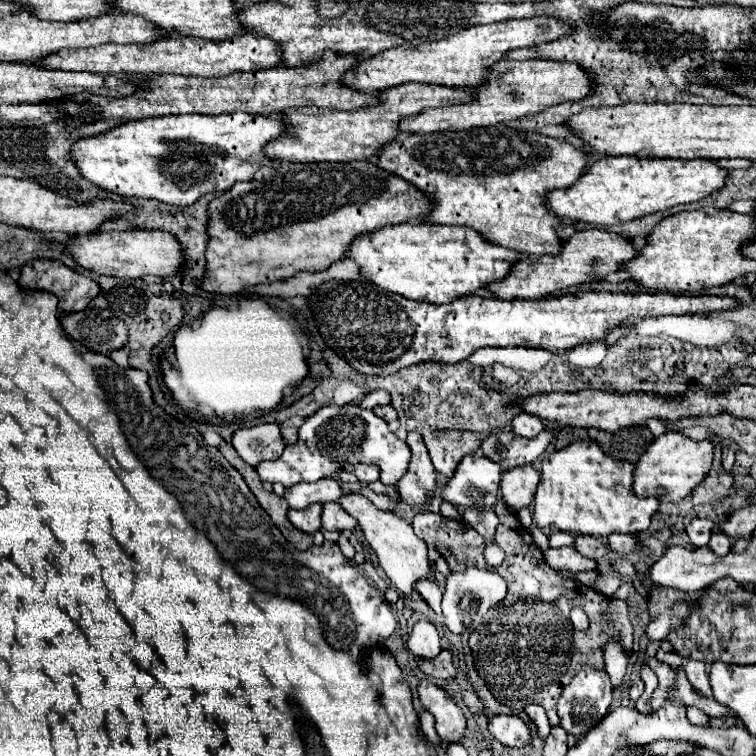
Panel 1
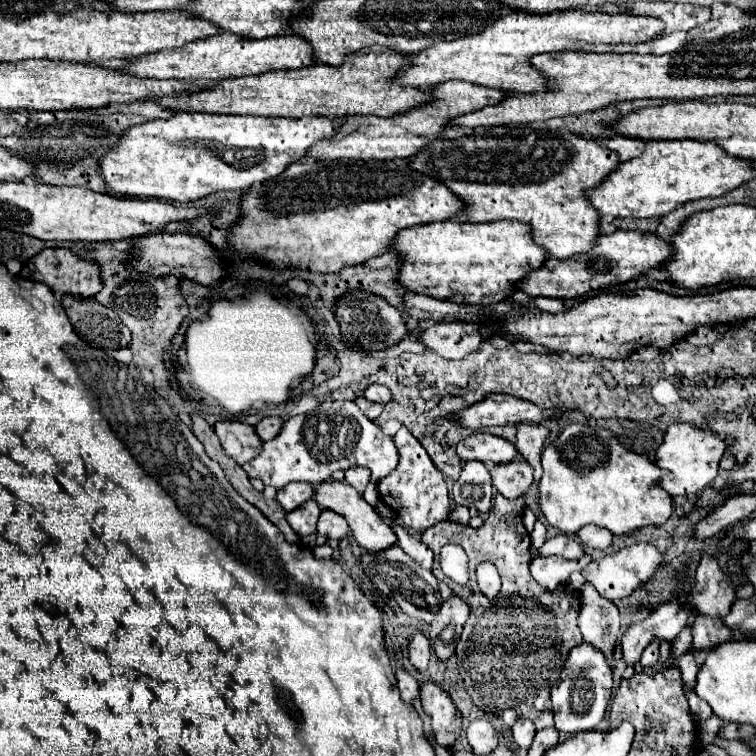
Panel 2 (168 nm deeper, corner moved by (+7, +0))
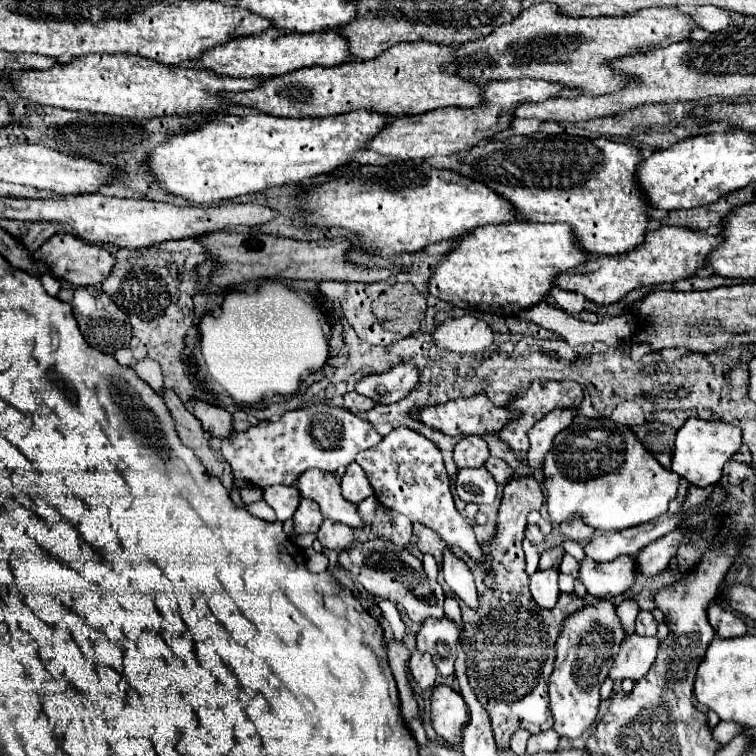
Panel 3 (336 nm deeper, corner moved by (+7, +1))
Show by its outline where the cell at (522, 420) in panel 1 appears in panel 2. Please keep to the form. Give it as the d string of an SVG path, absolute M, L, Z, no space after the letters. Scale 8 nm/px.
M519 424L517 426L517 450L521 458L533 468L535 480L541 478L541 450L549 436L549 428L543 424Z

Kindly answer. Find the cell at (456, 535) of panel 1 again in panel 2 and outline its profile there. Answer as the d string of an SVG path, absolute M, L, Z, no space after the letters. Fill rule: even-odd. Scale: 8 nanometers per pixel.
M497 494L489 518L481 528L441 522L425 530L421 542L435 552L437 560L439 550L445 544L459 544L469 556L471 580L465 588L459 588L457 596L469 604L471 614L457 644L457 664L473 704L481 712L499 716L509 728L519 718L527 718L535 724L537 730L543 730L553 726L549 692L561 676L565 656L573 644L583 642L577 626L577 614L581 606L579 594L567 584L553 592L545 592L541 586L533 584L529 572L531 538L523 526L525 508L525 498L507 500ZM477 558L489 560L499 568L503 586L497 598L485 598L477 590L473 570ZM529 592L535 592L535 596Z

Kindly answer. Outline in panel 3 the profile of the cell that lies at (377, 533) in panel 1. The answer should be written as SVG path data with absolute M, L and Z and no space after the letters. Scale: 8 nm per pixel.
M305 471L299 477L297 487L301 497L309 497L319 503L323 517L349 525L351 529L363 529L365 521L359 517L353 503L341 495L341 481L337 475L325 475L323 471Z

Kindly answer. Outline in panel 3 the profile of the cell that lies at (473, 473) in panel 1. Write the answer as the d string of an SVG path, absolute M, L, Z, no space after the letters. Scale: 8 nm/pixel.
M485 467L459 469L455 477L455 489L461 501L475 505L489 505L495 501L497 495L497 483Z

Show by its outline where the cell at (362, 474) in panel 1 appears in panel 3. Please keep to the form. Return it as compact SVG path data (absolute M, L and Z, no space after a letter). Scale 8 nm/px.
M351 463L347 467L347 473L343 475L343 481L341 481L341 489L343 489L345 499L349 499L351 503L361 503L369 495L373 495L373 487L365 471L361 471L357 463Z

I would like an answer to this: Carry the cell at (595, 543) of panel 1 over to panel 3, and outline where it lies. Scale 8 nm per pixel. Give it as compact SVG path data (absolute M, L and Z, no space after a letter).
M557 545L557 547L551 547L551 549L545 549L543 553L541 553L541 567L539 569L549 569L549 567L557 567L559 563L561 563L561 559L563 559L563 555L565 555L565 551L563 551L563 547L561 545Z

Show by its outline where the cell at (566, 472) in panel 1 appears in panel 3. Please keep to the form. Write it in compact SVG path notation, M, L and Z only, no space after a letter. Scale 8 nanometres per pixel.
M609 419L601 421L575 421L563 433L553 439L553 447L545 455L543 463L543 489L547 497L547 513L551 523L565 523L581 519L601 531L621 531L629 527L653 521L657 515L667 511L669 501L677 495L679 475L667 471L657 459L639 443L633 431L625 425L617 425Z

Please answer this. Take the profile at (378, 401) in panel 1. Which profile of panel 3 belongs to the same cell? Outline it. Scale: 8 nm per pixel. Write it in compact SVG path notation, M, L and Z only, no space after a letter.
M399 363L387 373L363 377L355 385L355 391L373 399L375 403L395 403L415 387L417 387L417 367L413 363Z

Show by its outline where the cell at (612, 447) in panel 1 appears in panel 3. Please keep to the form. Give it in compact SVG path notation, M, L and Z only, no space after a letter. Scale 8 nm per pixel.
M653 421L653 423L643 423L639 427L633 427L633 433L639 437L641 445L663 465L671 467L671 455L673 455L673 437L675 429L671 425Z

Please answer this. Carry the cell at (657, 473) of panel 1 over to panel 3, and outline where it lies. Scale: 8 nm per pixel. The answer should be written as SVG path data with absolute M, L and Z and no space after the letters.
M687 419L683 427L675 433L675 449L671 459L671 469L685 479L693 487L709 487L721 479L723 465L731 459L731 455L741 445L741 429L729 423L717 421L701 421L701 419Z

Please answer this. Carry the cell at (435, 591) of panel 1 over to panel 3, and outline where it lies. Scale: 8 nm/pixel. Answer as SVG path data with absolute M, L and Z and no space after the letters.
M375 537L343 551L339 555L339 565L349 569L371 595L399 605L411 621L423 623L427 617L443 617L443 589L437 581L431 581L425 575L421 561L409 549L399 549L397 545Z

